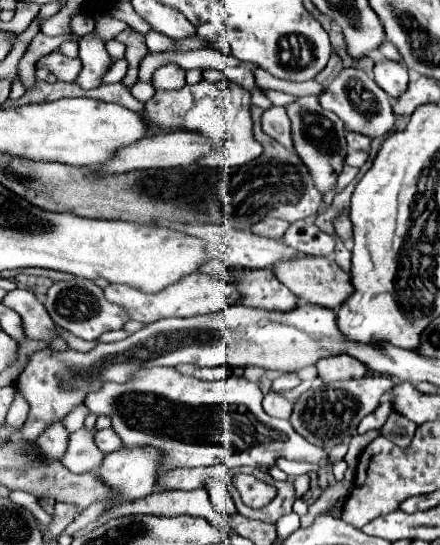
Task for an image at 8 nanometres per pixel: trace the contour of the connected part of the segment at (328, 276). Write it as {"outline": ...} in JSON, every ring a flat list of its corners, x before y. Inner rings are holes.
{"outline":[[305,257,289,263,277,263,271,269,277,273,279,281,283,281,299,299,315,303,319,307,337,309,355,291,351,285,351,275,343,271,331,257]]}

